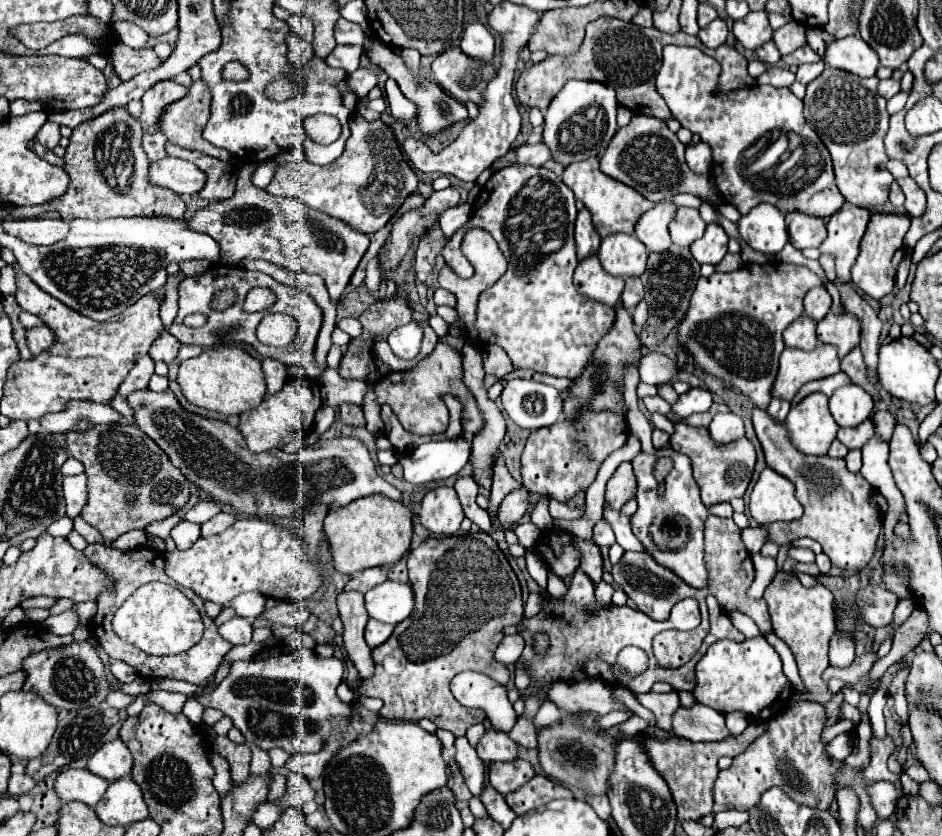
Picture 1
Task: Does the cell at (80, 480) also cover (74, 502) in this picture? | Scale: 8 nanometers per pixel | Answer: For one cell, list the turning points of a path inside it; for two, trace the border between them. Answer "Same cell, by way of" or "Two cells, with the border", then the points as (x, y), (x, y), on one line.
Same cell, by way of (75, 491)

